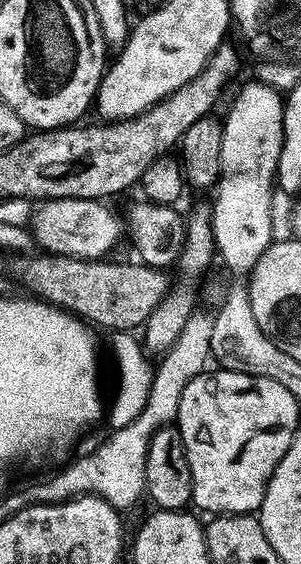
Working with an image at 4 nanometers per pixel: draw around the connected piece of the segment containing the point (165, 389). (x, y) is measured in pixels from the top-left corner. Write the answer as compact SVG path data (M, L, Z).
M201 310L194 311L184 324L183 330L175 344L160 357L154 369L150 395L147 406L140 416L136 417L126 428L112 431L109 438L103 441L89 454L73 461L61 472L51 477L49 482L41 482L28 488L36 505L64 502L81 494L97 494L107 500L119 512L131 507L144 495L146 480L146 456L151 436L163 426L170 425L177 416L179 400L183 389L192 378L201 374L206 362L210 359L211 327L213 317Z

